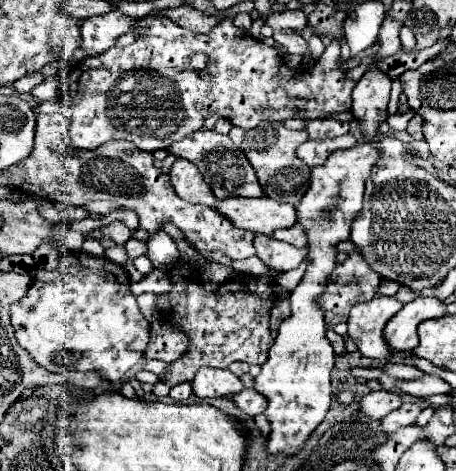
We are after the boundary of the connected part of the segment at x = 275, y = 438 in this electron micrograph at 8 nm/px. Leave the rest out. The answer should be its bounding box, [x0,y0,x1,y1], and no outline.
[254,142,382,454]

